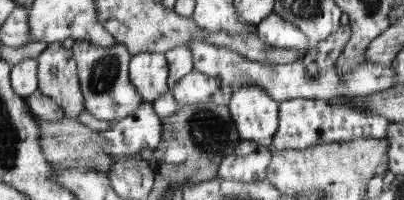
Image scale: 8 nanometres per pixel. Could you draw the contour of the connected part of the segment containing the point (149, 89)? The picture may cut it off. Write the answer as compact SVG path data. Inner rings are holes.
M142 52L132 55L129 78L142 95L142 101L152 105L168 93L169 62L162 52Z

